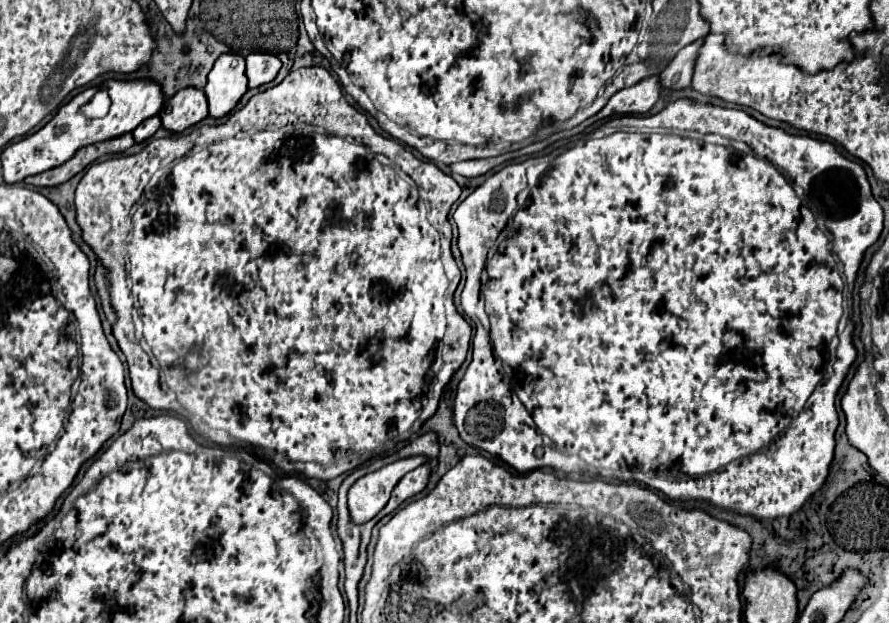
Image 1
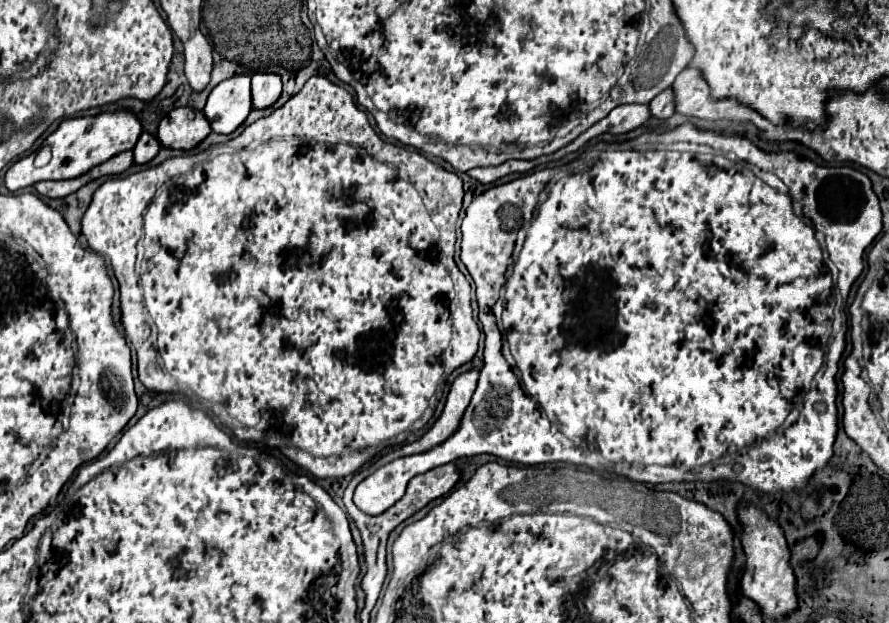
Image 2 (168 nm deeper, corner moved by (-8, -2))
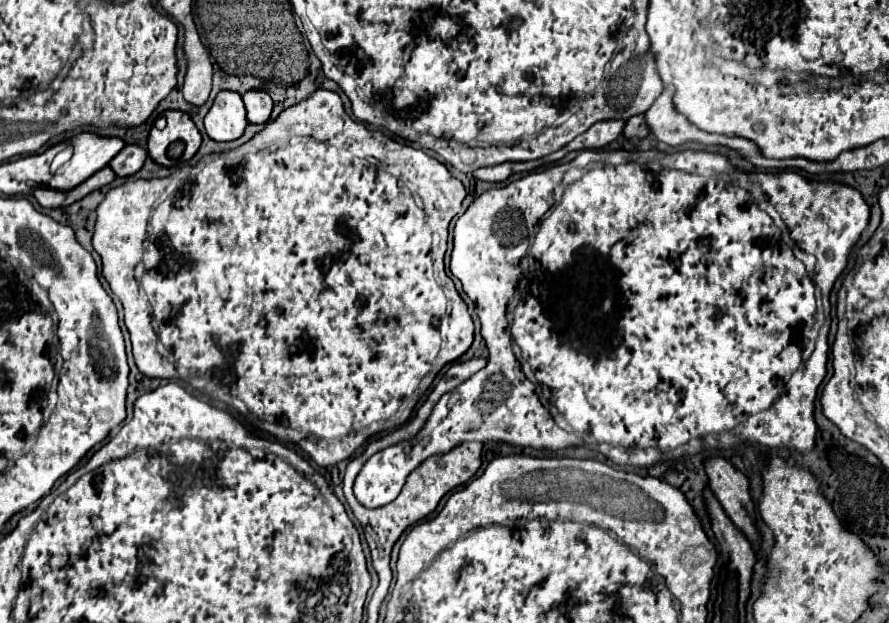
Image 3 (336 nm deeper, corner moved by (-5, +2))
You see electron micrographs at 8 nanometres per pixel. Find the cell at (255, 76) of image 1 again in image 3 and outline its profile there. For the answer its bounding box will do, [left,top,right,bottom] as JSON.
[243,88,273,124]

